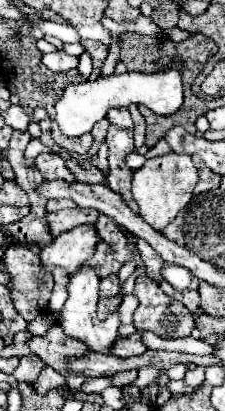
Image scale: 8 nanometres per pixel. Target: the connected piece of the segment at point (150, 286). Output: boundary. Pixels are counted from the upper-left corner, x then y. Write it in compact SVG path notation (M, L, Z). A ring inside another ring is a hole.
M148 275L136 279L134 295L140 305L134 311L136 329L146 329L164 339L188 337L194 329L192 313L176 299L162 293L158 283L152 283Z

